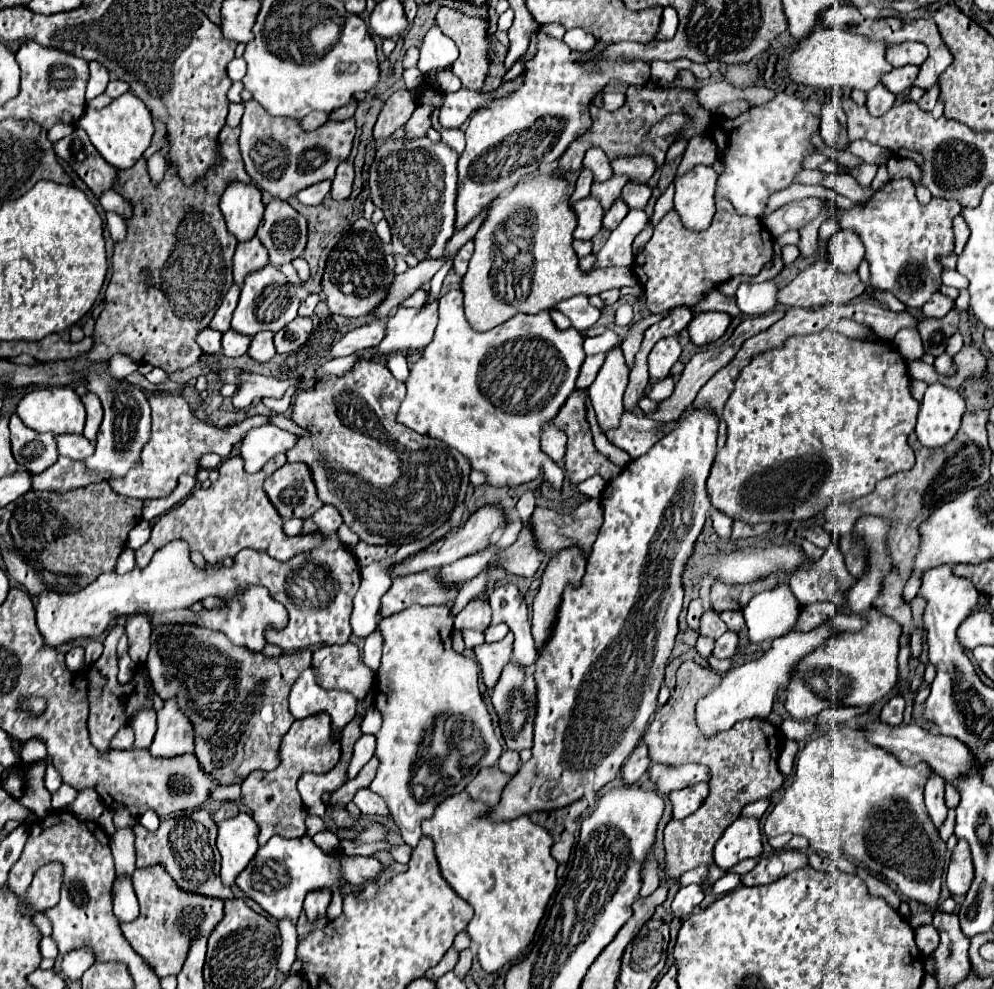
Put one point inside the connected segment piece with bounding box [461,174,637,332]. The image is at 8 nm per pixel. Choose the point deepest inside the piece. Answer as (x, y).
(523, 261)

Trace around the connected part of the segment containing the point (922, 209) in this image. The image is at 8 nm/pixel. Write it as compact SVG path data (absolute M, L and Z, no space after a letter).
M901 178L901 180L889 180L883 190L875 192L869 200L857 202L853 208L849 210L835 210L835 220L839 222L839 226L843 230L851 230L855 232L865 250L867 250L867 262L869 262L869 270L871 270L871 284L875 288L887 290L891 294L895 294L905 306L909 308L921 308L925 300L931 298L933 292L939 290L941 286L941 266L939 266L939 258L941 256L949 256L953 252L953 230L951 230L951 220L953 216L957 216L961 212L961 204L955 200L941 200L941 198L933 198L927 206L919 204L917 196L915 196L915 186L909 178Z

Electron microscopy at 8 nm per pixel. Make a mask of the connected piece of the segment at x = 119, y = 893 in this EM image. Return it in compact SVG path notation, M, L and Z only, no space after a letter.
M117 876L111 888L113 896L113 914L119 922L133 922L139 916L139 902L133 890L131 876Z

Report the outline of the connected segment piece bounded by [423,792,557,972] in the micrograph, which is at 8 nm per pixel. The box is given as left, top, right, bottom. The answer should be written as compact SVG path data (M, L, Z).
M465 792L447 798L437 806L435 814L423 820L423 834L431 836L435 842L437 860L443 878L449 886L475 908L475 916L467 924L469 938L477 944L479 964L485 972L497 972L505 964L519 958L531 944L541 918L545 916L549 898L557 888L557 860L551 856L553 838L543 826L535 826L529 816L519 816L513 820L493 822L483 818L491 808L473 802Z

